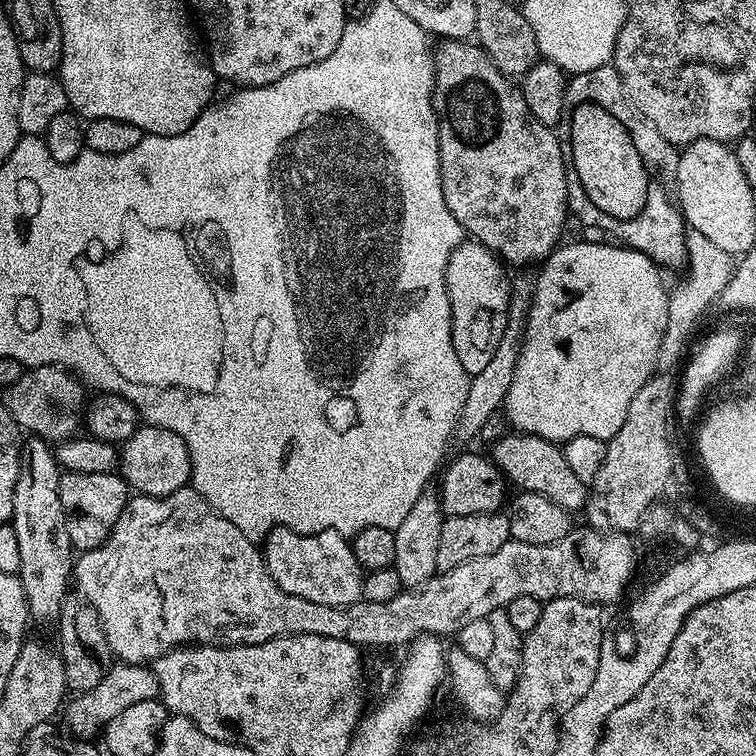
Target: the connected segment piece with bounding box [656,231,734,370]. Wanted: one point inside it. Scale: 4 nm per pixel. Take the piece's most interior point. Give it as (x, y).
(709, 268)

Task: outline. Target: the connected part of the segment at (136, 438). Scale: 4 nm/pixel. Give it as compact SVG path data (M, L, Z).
M148 424L137 428L136 433L124 441L118 452L118 472L133 493L166 497L191 481L192 463L186 444L178 434Z

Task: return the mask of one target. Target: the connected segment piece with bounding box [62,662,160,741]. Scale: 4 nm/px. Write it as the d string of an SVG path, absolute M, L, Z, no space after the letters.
M116 662L109 667L106 678L102 678L102 682L98 682L98 686L73 695L67 701L62 717L64 716L65 722L68 723L66 728L71 735L76 736L79 740L95 741L103 733L110 718L115 718L120 711L127 710L129 706L135 706L137 702L150 702L157 699L159 695L158 678L148 664Z

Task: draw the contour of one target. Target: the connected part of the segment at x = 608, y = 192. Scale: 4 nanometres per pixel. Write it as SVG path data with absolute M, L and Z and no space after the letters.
M594 103L577 105L570 112L568 122L570 134L566 144L573 162L572 171L578 174L590 201L614 218L629 220L637 216L646 207L650 172L639 157L626 127L609 111Z

